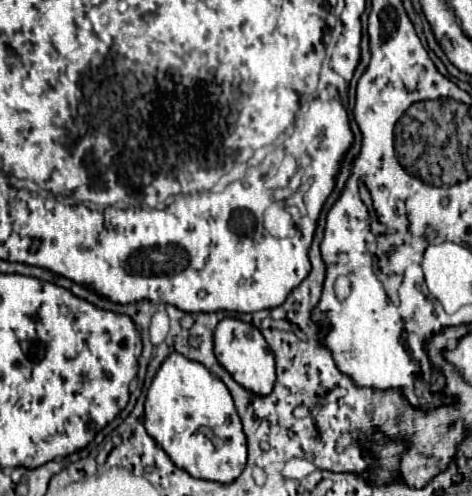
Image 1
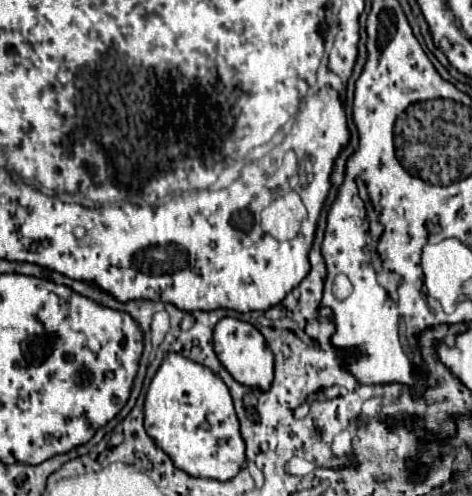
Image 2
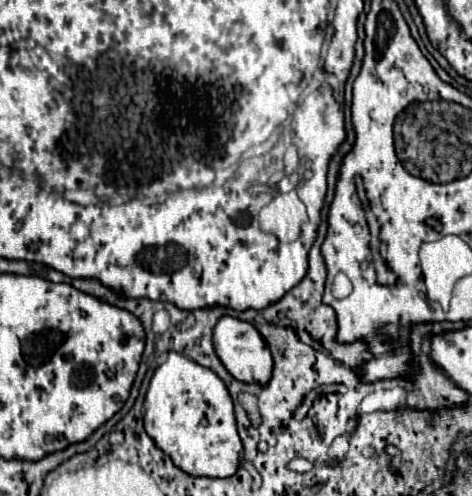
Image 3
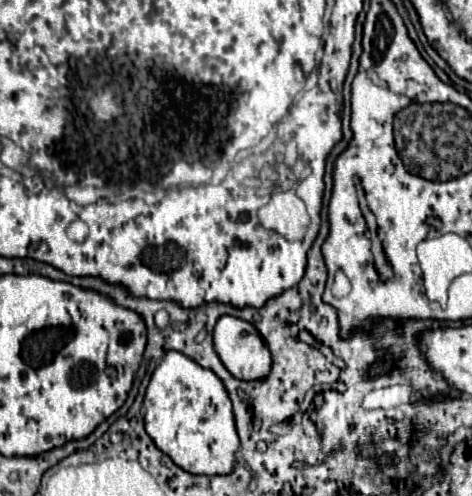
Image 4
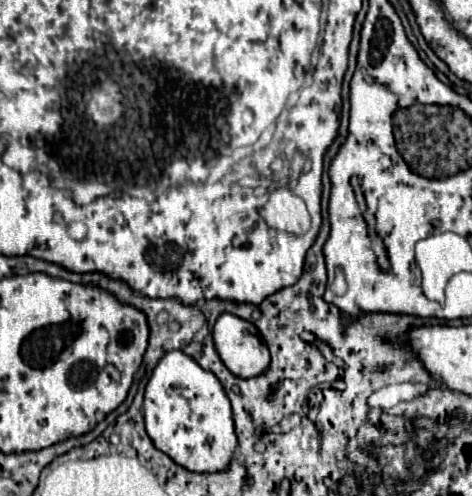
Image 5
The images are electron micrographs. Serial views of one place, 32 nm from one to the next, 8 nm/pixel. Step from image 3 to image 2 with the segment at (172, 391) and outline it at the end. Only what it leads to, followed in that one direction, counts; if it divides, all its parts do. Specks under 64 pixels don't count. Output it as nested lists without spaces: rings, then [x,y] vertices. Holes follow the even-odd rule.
[[[170,352],[154,374],[146,402],[144,428],[172,458],[174,466],[190,476],[230,480],[244,464],[244,440],[226,384],[202,364]]]

